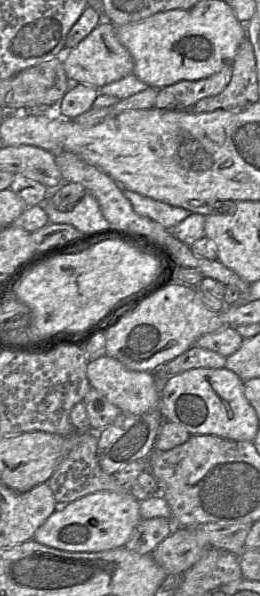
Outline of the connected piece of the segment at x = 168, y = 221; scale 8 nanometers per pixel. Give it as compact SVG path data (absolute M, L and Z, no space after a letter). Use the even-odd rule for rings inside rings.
M124 190L124 195L138 214L154 220L166 229L172 229L192 214L184 208L169 205L131 190Z

